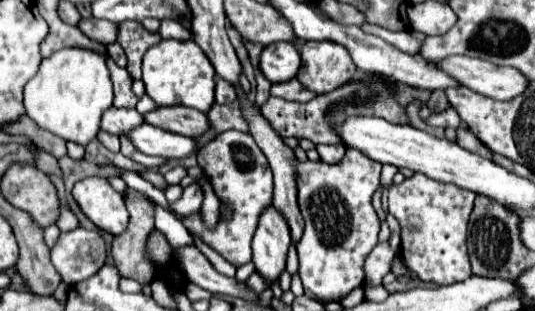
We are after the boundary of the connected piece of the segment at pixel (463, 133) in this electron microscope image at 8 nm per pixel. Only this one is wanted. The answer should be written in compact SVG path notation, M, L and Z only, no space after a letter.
M460 125L458 129L456 129L456 133L458 133L458 139L456 139L456 143L460 145L460 147L464 147L466 151L472 151L472 153L476 153L476 155L482 155L482 157L486 157L486 159L490 159L492 161L492 151L468 129L468 127L464 127L464 125Z

